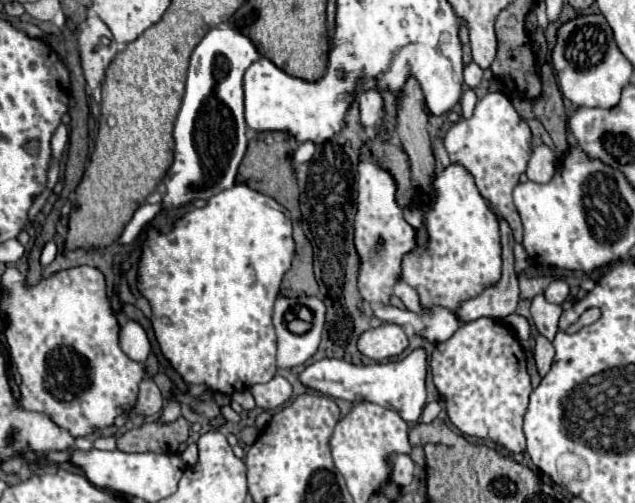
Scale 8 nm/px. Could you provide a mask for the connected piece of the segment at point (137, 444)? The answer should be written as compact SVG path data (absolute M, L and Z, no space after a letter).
M179 417L173 423L147 421L139 429L127 431L117 439L117 449L125 453L177 453L179 445L189 439L189 423L185 417Z

